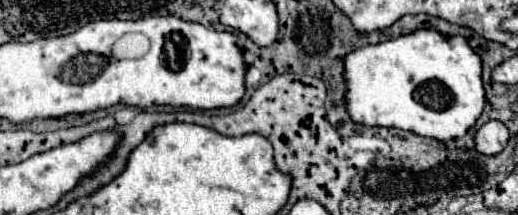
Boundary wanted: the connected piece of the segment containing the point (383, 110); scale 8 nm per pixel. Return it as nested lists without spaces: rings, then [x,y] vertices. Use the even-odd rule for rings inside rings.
[[[417,30],[395,40],[365,46],[345,58],[347,112],[357,124],[389,126],[409,130],[435,140],[455,140],[475,126],[485,108],[485,88],[481,78],[481,58],[463,36],[443,36],[435,30]]]

